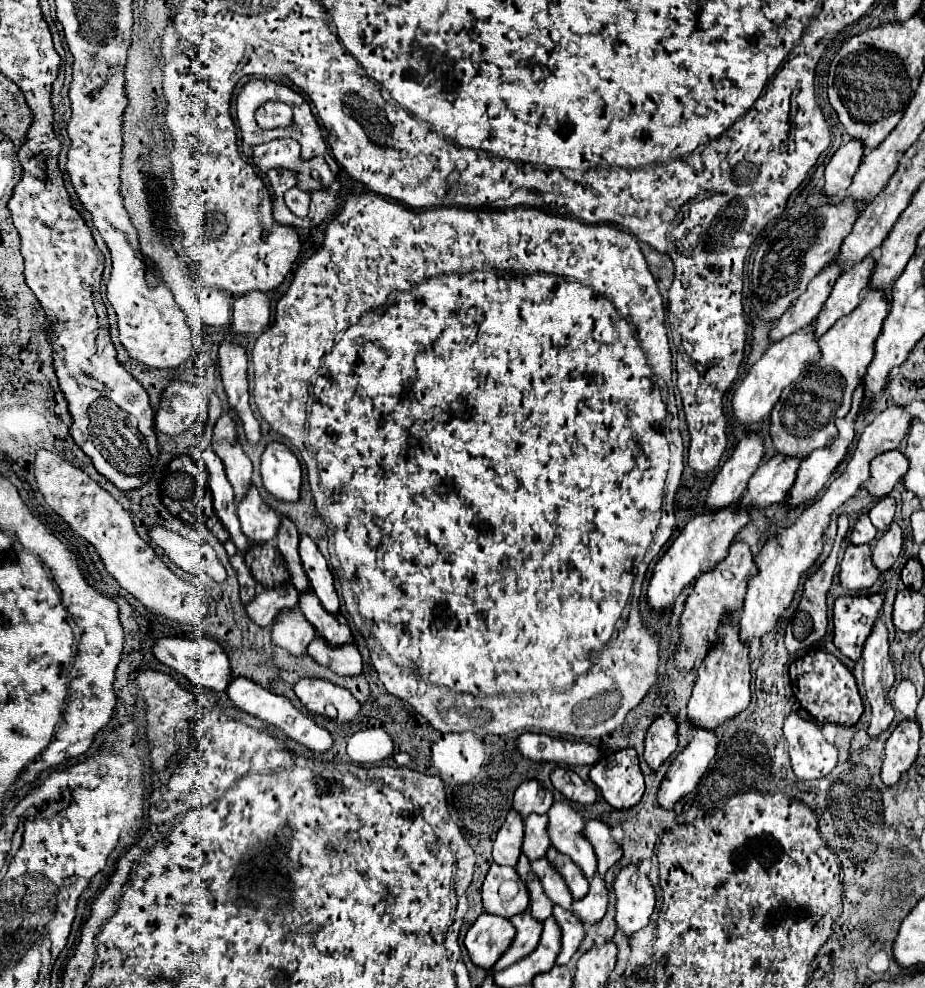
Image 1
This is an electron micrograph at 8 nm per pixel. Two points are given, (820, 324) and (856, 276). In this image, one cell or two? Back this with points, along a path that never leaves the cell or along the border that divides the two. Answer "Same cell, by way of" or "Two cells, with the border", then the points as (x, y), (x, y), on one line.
Same cell, by way of (839, 304)

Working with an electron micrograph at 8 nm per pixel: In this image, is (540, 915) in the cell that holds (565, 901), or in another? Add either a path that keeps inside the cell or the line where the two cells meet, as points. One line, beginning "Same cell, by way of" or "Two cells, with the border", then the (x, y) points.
Two cells, with the border (530, 862), (532, 870), (540, 879), (545, 893), (554, 904)

